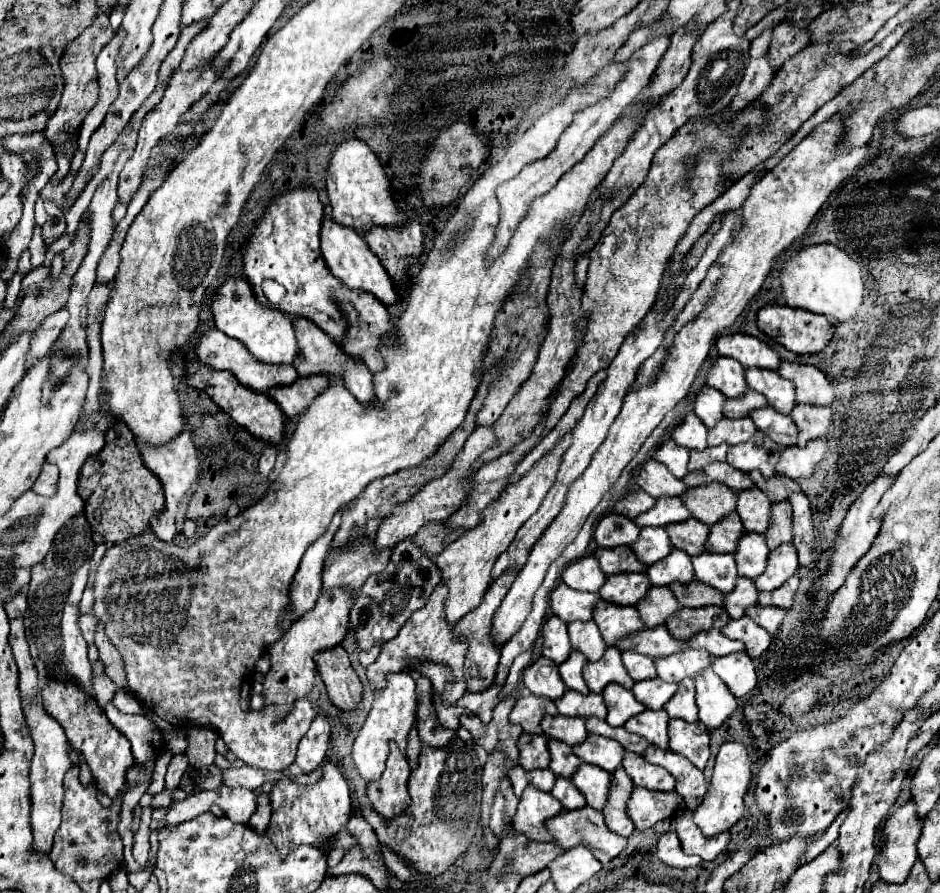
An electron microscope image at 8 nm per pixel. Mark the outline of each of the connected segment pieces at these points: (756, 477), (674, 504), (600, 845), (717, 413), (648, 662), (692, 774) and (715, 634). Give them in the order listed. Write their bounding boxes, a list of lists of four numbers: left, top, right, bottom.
[[749,472,799,502],[635,496,689,528],[545,806,627,864],[695,386,725,428],[623,650,657,682],[643,746,707,810],[689,630,745,658]]

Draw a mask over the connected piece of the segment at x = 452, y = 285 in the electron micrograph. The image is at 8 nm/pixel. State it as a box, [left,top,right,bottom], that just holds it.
[93,64,645,772]

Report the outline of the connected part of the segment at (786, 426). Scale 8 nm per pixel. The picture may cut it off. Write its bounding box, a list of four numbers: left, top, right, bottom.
[749,406,797,446]

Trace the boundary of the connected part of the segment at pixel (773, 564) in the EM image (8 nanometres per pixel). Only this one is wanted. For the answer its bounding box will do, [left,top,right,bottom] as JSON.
[753,544,799,590]

